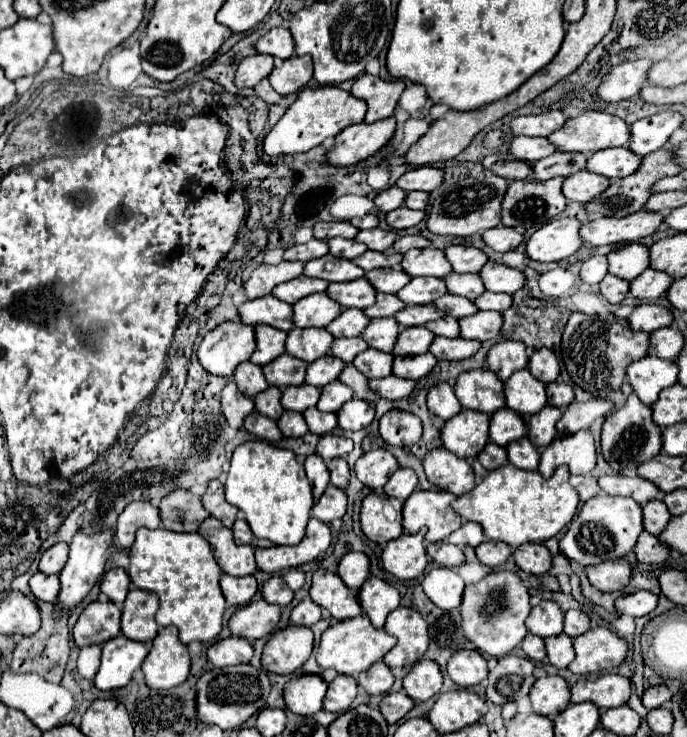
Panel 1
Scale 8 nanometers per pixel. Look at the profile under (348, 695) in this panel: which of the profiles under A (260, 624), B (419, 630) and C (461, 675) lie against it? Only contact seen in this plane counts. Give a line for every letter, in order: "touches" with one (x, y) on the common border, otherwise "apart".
A: apart
B: apart
C: apart

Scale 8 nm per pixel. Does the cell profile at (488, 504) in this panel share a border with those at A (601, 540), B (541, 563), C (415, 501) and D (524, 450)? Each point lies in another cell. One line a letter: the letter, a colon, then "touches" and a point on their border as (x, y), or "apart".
A: touches (569, 523)
B: touches (527, 543)
C: touches (456, 511)
D: touches (520, 468)

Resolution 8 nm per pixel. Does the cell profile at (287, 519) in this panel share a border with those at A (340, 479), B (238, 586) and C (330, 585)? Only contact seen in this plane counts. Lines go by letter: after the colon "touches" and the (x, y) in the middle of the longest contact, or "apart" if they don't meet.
A: apart
B: apart
C: apart

